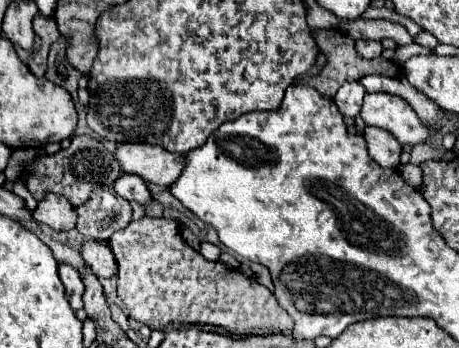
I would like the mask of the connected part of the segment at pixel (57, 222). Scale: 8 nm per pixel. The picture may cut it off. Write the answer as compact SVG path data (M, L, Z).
M46 194L32 212L32 218L36 222L48 224L54 230L72 230L76 226L74 208L58 194Z

